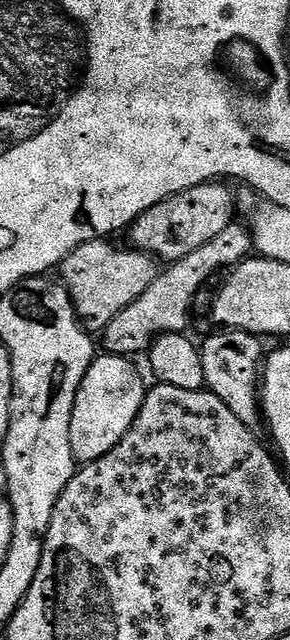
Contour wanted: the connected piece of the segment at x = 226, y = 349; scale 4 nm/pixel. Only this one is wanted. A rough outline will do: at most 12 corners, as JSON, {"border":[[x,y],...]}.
{"border":[[218,329],[200,343],[205,390],[263,426],[263,340]]}

